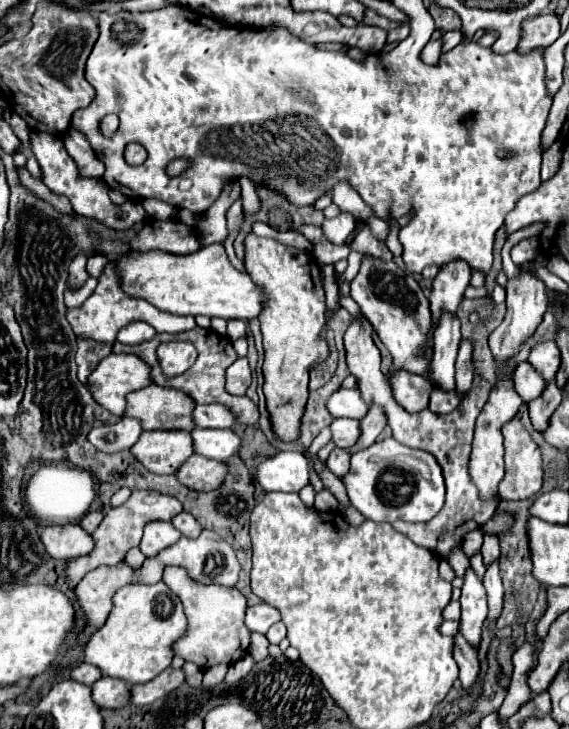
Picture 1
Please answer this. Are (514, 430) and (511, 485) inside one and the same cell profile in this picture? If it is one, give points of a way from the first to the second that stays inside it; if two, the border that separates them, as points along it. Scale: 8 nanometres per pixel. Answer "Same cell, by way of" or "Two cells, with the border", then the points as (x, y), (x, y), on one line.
Same cell, by way of (509, 465)

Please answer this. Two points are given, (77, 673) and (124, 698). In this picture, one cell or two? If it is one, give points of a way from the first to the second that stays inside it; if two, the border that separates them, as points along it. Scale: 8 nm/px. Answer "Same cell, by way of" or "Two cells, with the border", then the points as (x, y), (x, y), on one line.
Two cells, with the border (92, 687), (98, 680), (100, 680), (100, 678), (103, 677)

